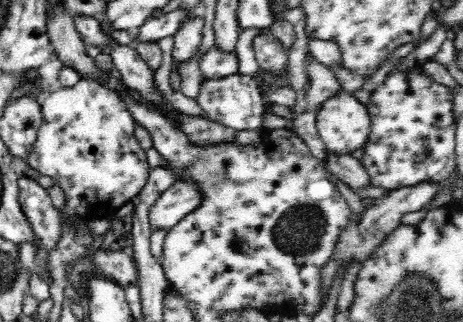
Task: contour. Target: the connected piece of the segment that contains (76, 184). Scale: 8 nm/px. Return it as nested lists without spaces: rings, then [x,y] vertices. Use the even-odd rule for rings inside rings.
[[[81,78],[71,88],[58,86],[53,91],[45,94],[41,99],[44,122],[38,131],[37,140],[33,142],[26,163],[31,170],[37,170],[53,178],[54,184],[59,185],[65,193],[65,206],[59,208],[61,237],[55,244],[55,248],[47,249],[45,265],[50,278],[67,278],[67,274],[73,270],[73,264],[79,262],[81,256],[85,256],[95,240],[95,234],[85,232],[91,220],[97,218],[113,218],[113,214],[129,202],[133,196],[140,194],[149,178],[151,166],[147,161],[146,151],[140,146],[135,137],[138,124],[128,110],[126,103],[111,89],[101,86],[97,81],[89,78]],[[61,218],[69,218],[75,226],[69,228],[61,222]]]

